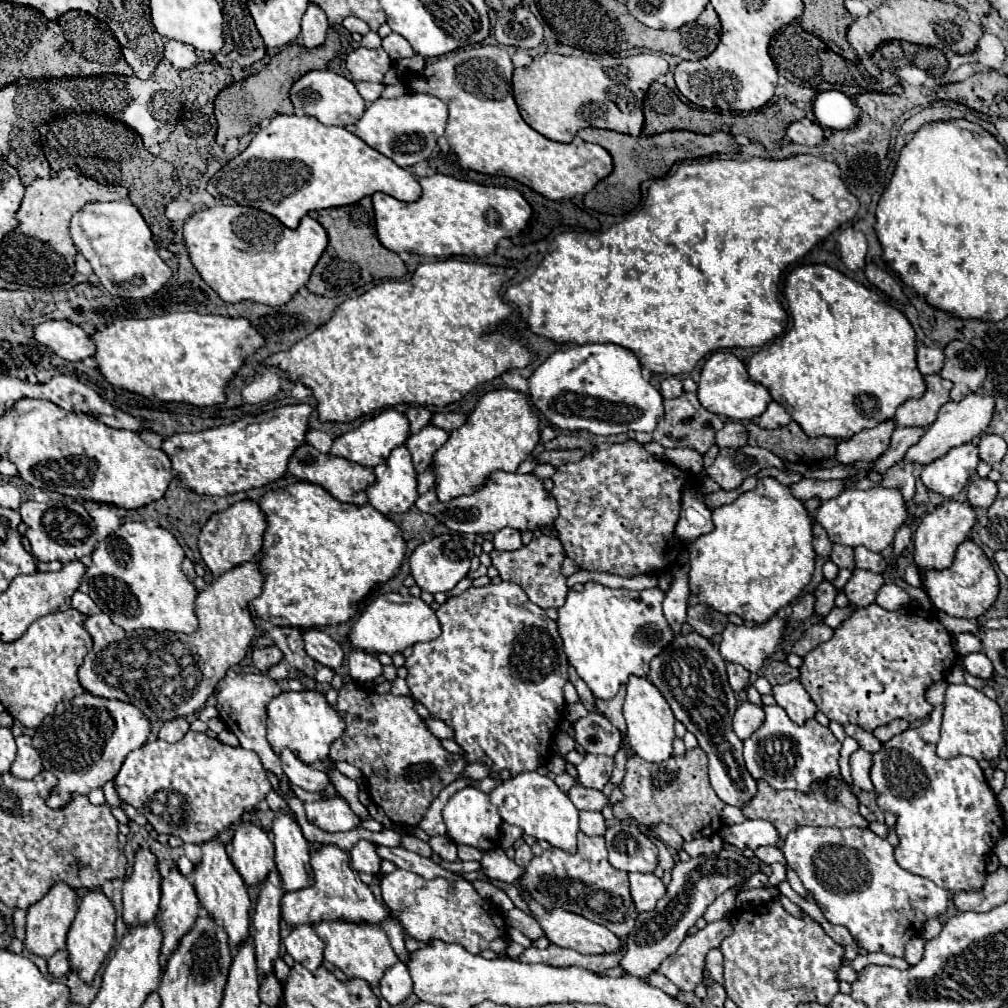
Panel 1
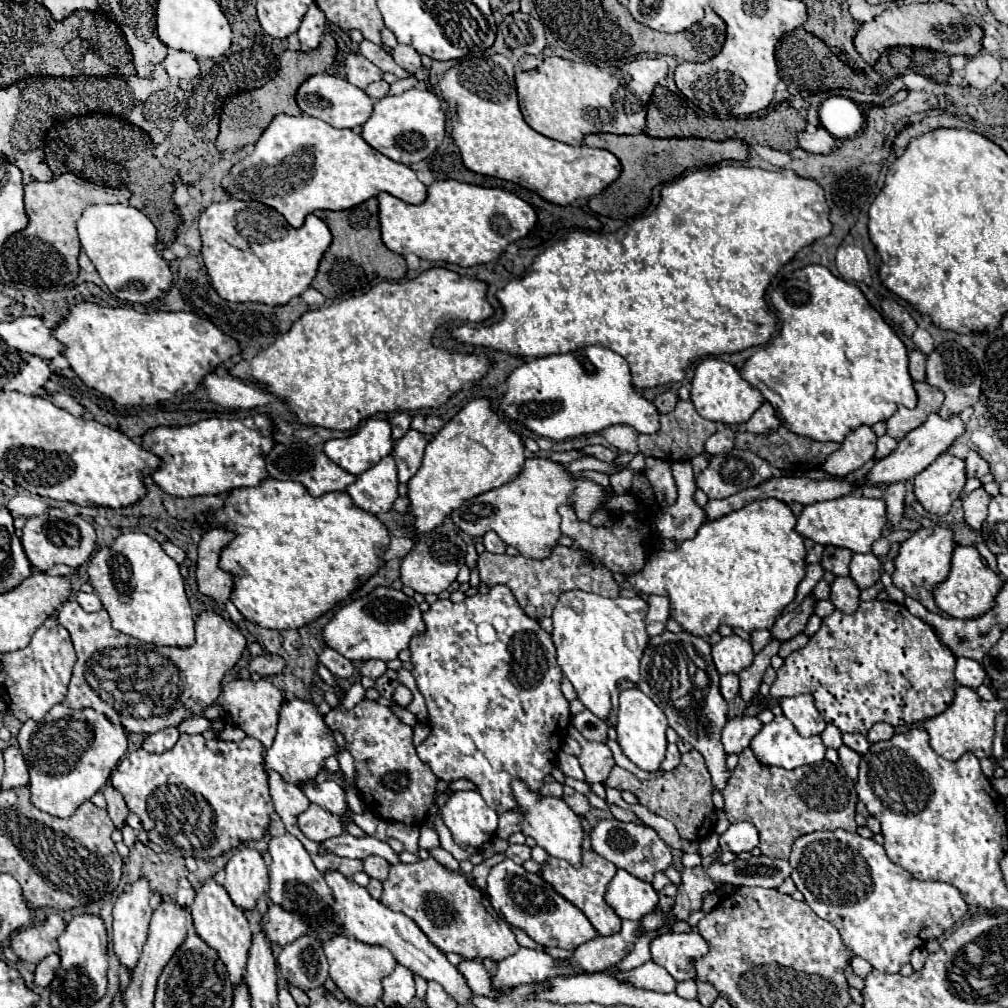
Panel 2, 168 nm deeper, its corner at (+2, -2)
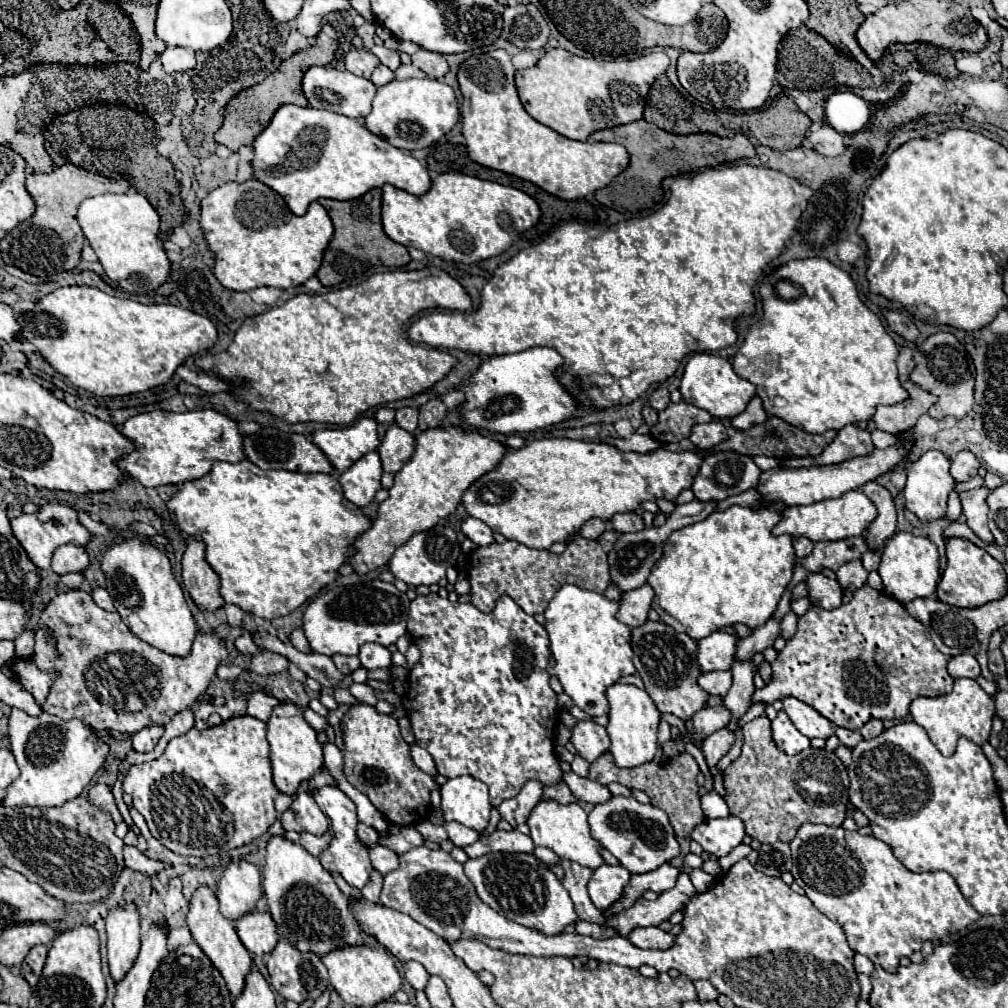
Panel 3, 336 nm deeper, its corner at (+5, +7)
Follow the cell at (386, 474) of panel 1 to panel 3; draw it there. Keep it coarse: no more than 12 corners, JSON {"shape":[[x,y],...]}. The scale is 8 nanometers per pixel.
{"shape":[[376,451],[340,475],[342,495],[366,507],[380,489]]}

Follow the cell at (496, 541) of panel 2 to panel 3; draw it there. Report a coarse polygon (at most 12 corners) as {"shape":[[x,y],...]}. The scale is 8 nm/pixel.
{"shape":[[474,517],[462,521],[462,533],[474,545],[494,543],[492,529]]}

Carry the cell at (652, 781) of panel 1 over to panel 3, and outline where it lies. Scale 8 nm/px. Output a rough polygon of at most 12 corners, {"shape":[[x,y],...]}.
{"shape":[[606,751],[588,769],[600,785],[642,789],[678,837],[706,819],[698,763],[682,753],[618,769]]}

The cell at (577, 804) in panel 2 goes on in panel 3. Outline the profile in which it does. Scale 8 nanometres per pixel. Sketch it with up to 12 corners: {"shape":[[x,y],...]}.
{"shape":[[558,785],[544,787],[542,799],[566,805],[574,801],[568,785]]}

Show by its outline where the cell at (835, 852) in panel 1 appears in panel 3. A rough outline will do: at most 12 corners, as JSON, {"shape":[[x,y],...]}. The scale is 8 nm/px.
{"shape":[[802,825],[792,875],[848,945],[902,955],[980,919],[946,871]]}

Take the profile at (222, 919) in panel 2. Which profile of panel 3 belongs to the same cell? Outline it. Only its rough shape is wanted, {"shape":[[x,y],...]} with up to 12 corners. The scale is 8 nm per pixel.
{"shape":[[198,887],[188,929],[222,973],[230,995],[242,993],[252,959],[222,917],[218,899]]}

